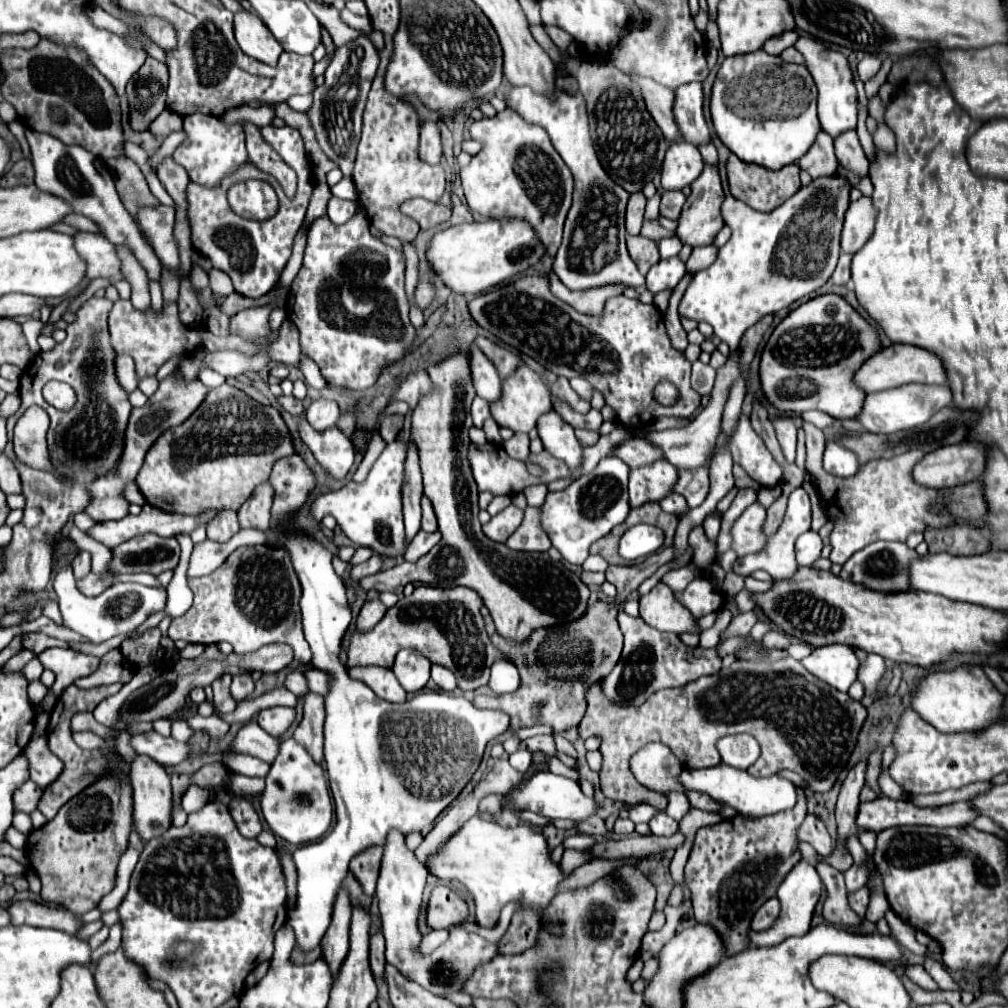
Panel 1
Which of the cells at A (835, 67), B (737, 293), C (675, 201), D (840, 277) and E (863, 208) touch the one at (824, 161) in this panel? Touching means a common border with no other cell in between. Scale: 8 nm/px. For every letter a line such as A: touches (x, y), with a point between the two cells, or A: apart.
A: touches (828, 134)
B: touches (824, 176)
C: apart
D: apart
E: apart

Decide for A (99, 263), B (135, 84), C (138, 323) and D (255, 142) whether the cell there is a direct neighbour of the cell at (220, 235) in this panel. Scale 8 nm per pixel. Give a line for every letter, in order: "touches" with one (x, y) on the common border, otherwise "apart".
A: apart
B: apart
C: apart
D: touches (270, 173)

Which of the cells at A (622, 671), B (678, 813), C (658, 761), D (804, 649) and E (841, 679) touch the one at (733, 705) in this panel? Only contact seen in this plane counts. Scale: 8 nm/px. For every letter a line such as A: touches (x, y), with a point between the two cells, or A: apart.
A: touches (652, 693)
B: touches (666, 802)
C: touches (639, 750)
D: touches (794, 659)
E: touches (822, 679)

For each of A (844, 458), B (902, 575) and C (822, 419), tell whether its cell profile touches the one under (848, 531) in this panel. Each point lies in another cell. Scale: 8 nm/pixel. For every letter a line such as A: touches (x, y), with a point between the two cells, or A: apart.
A: touches (835, 475)
B: touches (872, 543)
C: touches (815, 425)

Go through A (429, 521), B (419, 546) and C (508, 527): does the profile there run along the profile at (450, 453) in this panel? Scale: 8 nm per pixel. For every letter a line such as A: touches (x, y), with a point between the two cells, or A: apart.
A: touches (433, 510)
B: touches (429, 550)
C: touches (489, 537)

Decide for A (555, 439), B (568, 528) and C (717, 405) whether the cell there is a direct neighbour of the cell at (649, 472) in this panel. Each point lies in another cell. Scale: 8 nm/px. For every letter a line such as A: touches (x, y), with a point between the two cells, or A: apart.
A: apart
B: touches (628, 489)
C: touches (670, 463)

